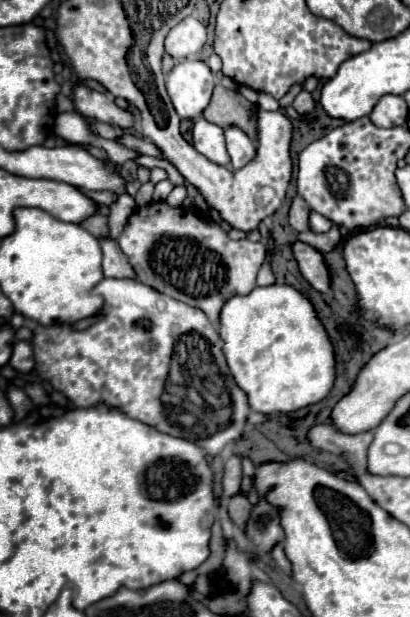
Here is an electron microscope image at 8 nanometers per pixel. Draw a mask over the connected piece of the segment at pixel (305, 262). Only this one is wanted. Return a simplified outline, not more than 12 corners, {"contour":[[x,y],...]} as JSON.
{"contour":[[309,244],[291,246],[301,276],[317,292],[329,290],[323,256]]}

